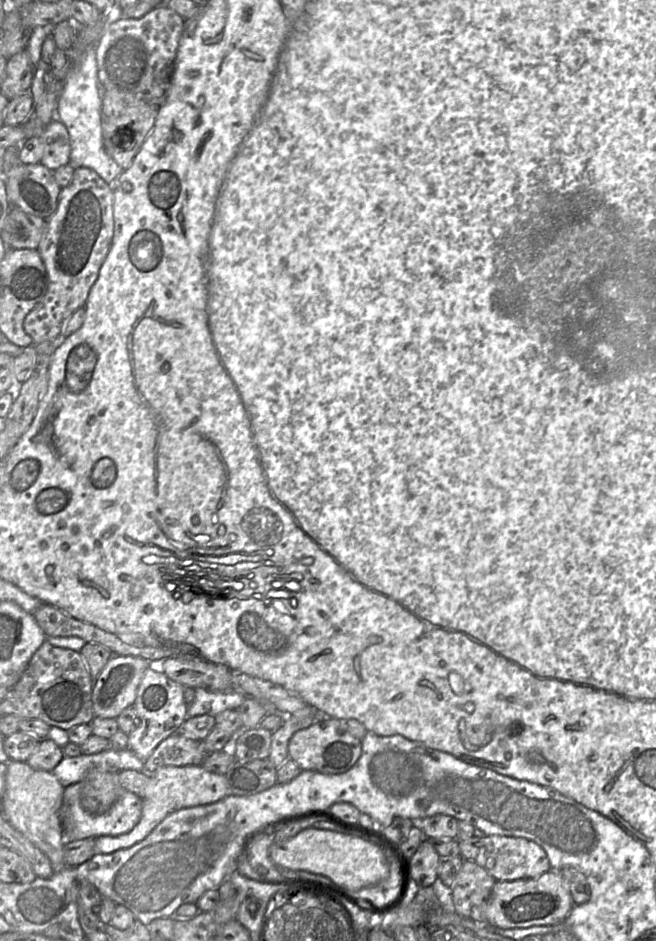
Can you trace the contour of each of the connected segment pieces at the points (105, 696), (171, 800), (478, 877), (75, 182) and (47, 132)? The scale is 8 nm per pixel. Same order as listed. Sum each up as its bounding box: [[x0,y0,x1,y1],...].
[[92,656,149,718],[95,765,228,854],[453,860,496,922],[23,167,113,345],[39,119,70,172]]

